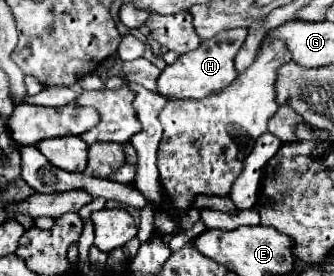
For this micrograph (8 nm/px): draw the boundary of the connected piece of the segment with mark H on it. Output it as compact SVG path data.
M245 28L225 30L213 36L211 40L205 40L197 50L179 56L177 62L165 66L165 70L157 78L157 92L167 100L203 100L227 88L237 78L237 72L233 68L233 58L241 48L245 36L247 36Z

